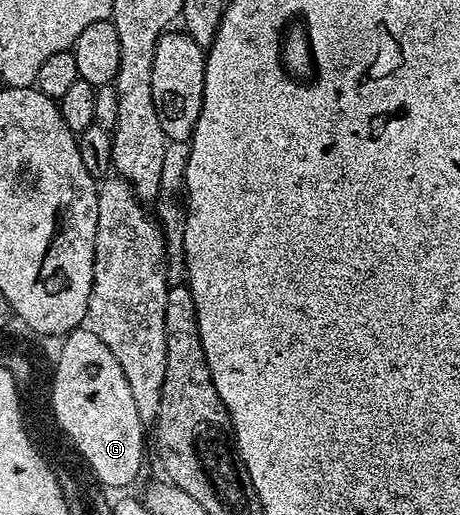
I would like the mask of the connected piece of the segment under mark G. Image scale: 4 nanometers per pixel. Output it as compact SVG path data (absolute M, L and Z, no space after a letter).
M87 327L73 329L63 338L64 346L60 349L60 358L56 361L56 371L51 378L54 389L54 412L60 413L63 429L76 437L76 445L84 449L86 459L92 461L96 473L100 473L100 484L109 490L120 489L128 485L140 473L140 464L144 461L144 433L146 426L138 419L138 411L134 404L134 395L130 391L130 383L126 383L126 375L122 371L122 363L114 359L110 347L94 335Z

